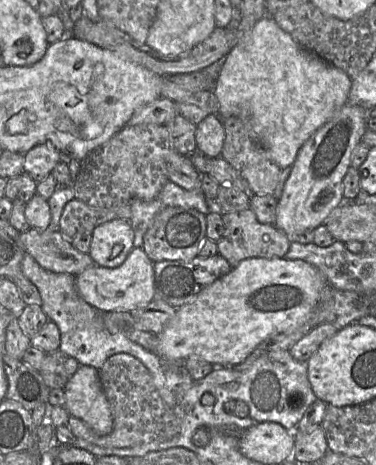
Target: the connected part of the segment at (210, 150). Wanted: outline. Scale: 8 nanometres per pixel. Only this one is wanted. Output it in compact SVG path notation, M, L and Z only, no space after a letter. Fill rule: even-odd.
M215 114L206 116L196 127L197 151L209 158L219 157L225 140L221 118Z

